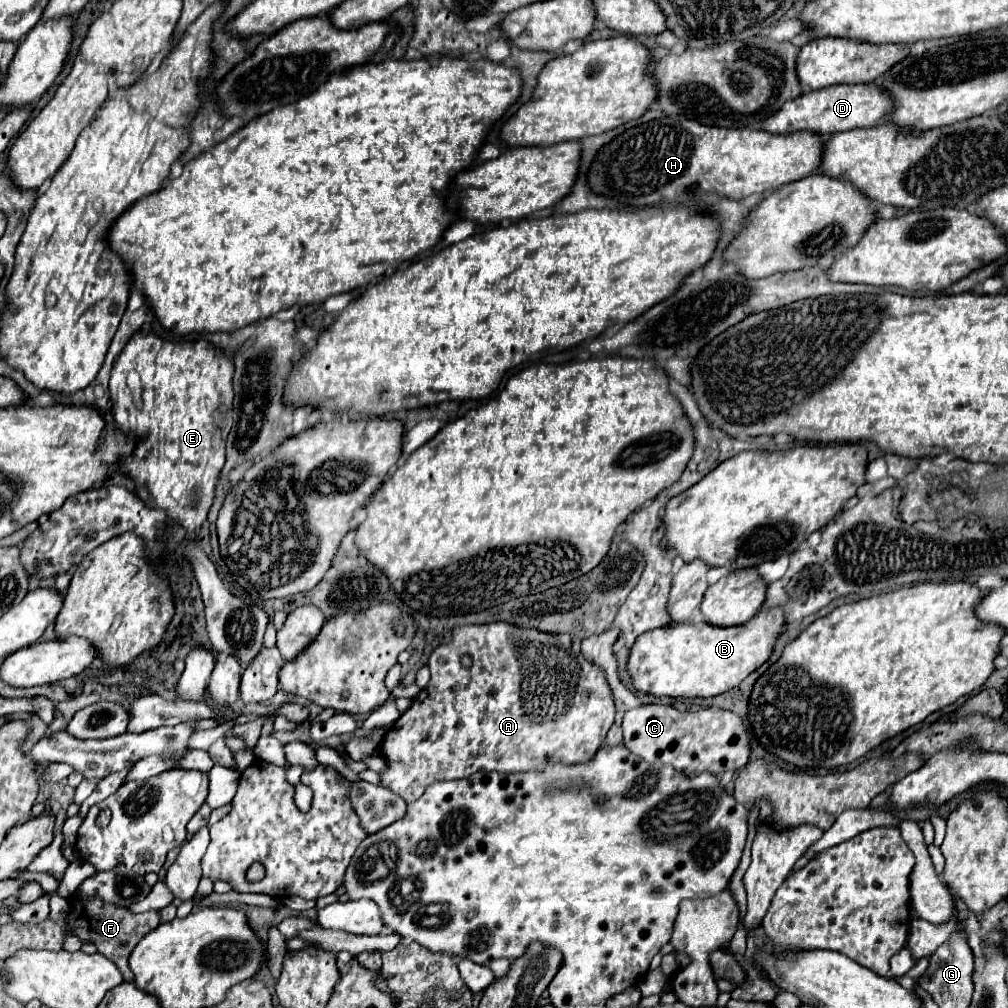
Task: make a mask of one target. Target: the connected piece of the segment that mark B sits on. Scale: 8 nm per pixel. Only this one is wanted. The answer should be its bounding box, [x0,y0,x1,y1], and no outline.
[626,609,784,697]

